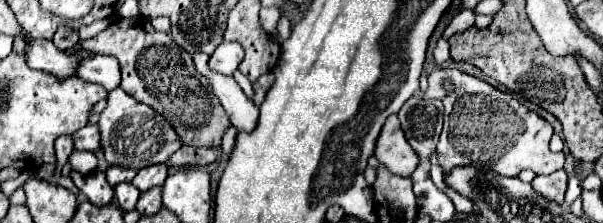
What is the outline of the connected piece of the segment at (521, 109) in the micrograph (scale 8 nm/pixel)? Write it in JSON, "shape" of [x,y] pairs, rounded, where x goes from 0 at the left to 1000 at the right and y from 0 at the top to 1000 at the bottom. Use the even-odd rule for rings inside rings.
{"shape":[[[720,314],[710,377],[703,439],[730,439],[736,466],[736,583],[726,637],[726,726],[736,771],[786,735],[816,753],[833,789],[859,789],[872,753],[889,780],[915,780],[935,744],[935,691],[919,691],[909,664],[915,565],[849,430],[763,314]],[[736,359],[750,368],[750,413],[740,413]]]}

